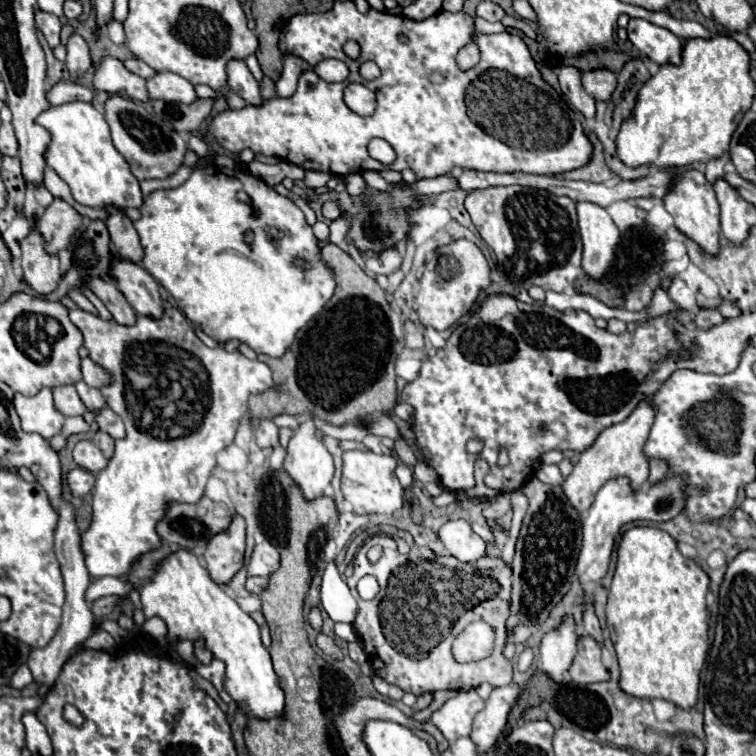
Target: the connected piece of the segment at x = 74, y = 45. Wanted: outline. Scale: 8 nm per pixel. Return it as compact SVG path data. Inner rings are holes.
M74 33L66 43L66 51L68 51L66 53L66 67L70 71L70 77L80 79L88 71L88 67L92 63L90 47L78 33Z

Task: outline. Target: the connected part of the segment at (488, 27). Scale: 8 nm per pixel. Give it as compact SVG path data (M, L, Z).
M476 17L474 21L476 21L476 33L502 33L504 31L504 25L500 21L490 23L490 21L480 19L480 17Z

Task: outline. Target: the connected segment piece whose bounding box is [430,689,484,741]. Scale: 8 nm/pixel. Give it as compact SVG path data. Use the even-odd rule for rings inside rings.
M460 691L456 697L448 699L442 709L438 709L432 715L432 723L440 729L440 733L448 741L456 741L458 737L466 737L472 731L472 719L478 711L484 709L484 701L478 697L478 693L472 691Z

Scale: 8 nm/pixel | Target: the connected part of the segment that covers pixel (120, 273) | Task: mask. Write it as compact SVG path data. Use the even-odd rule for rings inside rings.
M114 261L112 275L126 301L138 315L160 319L164 315L164 301L156 279L136 263Z

